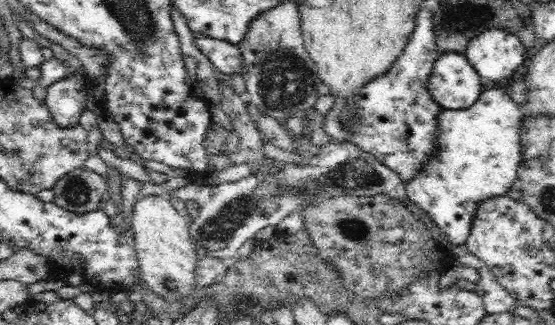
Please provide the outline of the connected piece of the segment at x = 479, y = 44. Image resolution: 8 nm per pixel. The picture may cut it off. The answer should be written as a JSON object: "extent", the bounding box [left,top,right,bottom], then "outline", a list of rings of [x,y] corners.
{"extent":[463,26,529,81],"outline":[[[499,26],[477,34],[463,53],[474,72],[489,81],[502,80],[522,70],[529,54],[515,32]]]}

